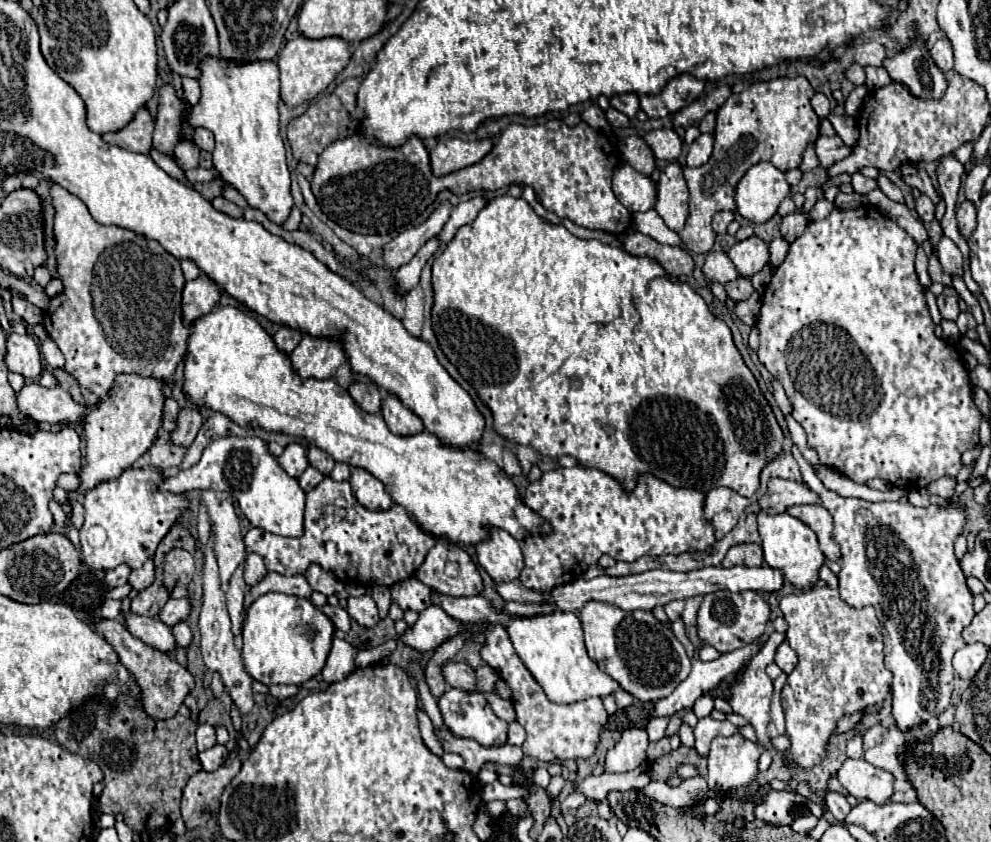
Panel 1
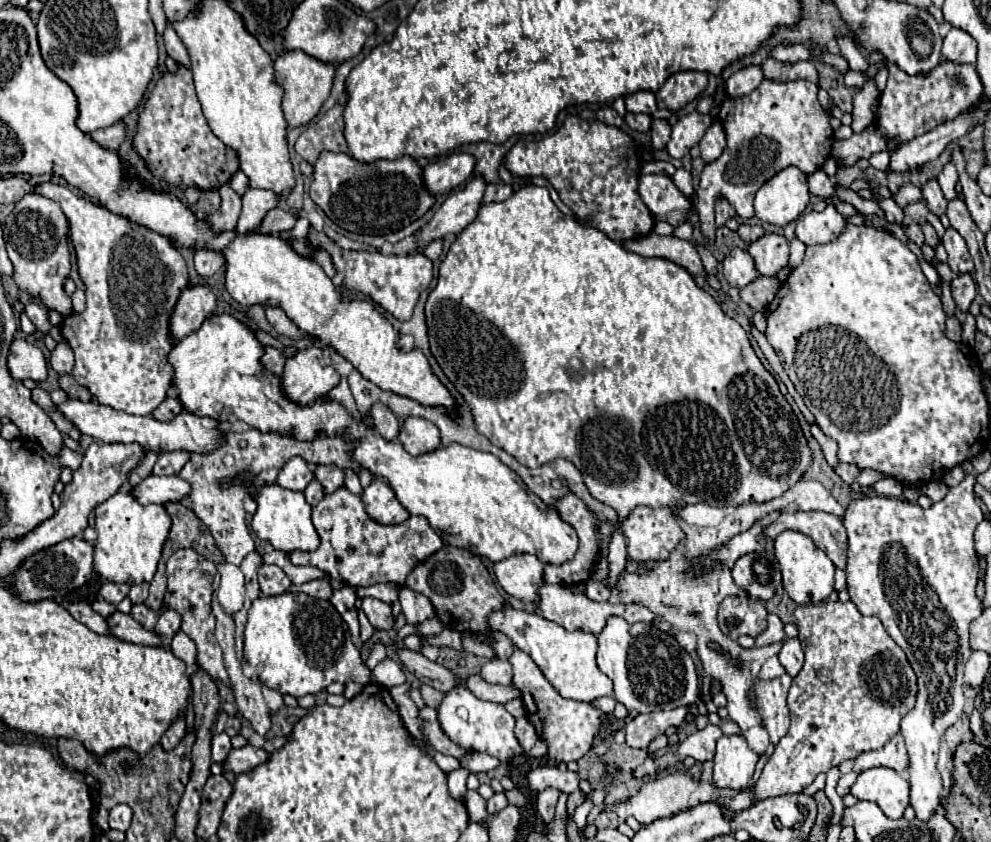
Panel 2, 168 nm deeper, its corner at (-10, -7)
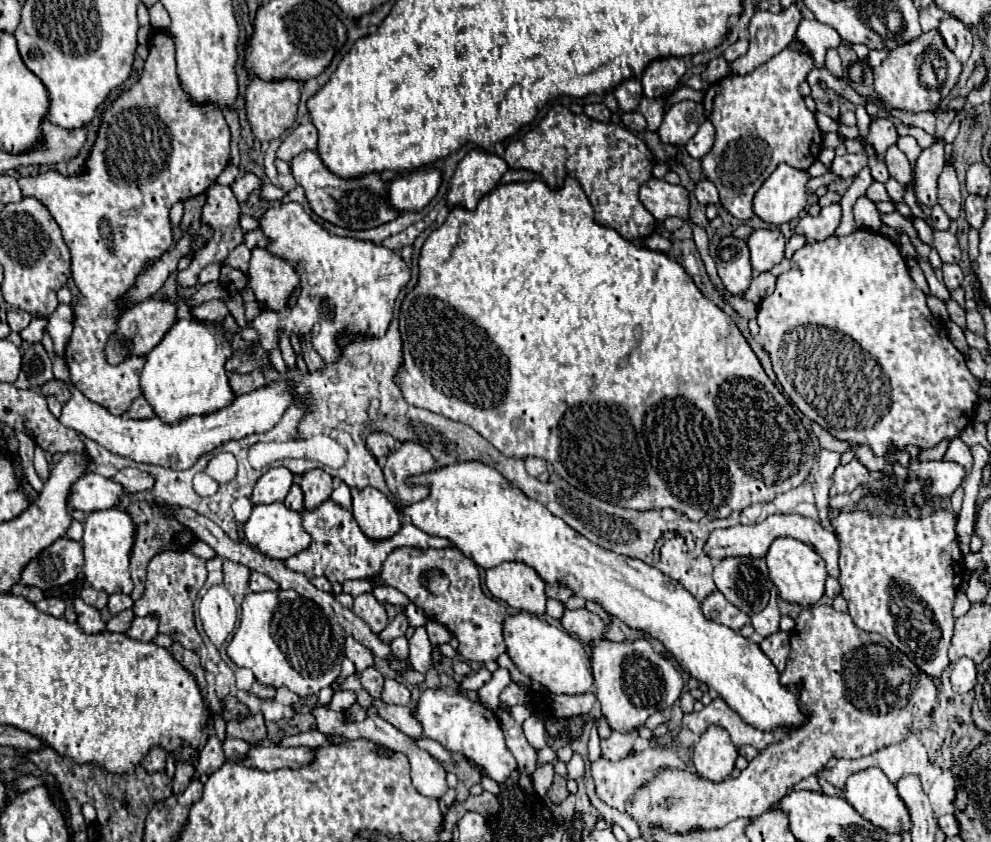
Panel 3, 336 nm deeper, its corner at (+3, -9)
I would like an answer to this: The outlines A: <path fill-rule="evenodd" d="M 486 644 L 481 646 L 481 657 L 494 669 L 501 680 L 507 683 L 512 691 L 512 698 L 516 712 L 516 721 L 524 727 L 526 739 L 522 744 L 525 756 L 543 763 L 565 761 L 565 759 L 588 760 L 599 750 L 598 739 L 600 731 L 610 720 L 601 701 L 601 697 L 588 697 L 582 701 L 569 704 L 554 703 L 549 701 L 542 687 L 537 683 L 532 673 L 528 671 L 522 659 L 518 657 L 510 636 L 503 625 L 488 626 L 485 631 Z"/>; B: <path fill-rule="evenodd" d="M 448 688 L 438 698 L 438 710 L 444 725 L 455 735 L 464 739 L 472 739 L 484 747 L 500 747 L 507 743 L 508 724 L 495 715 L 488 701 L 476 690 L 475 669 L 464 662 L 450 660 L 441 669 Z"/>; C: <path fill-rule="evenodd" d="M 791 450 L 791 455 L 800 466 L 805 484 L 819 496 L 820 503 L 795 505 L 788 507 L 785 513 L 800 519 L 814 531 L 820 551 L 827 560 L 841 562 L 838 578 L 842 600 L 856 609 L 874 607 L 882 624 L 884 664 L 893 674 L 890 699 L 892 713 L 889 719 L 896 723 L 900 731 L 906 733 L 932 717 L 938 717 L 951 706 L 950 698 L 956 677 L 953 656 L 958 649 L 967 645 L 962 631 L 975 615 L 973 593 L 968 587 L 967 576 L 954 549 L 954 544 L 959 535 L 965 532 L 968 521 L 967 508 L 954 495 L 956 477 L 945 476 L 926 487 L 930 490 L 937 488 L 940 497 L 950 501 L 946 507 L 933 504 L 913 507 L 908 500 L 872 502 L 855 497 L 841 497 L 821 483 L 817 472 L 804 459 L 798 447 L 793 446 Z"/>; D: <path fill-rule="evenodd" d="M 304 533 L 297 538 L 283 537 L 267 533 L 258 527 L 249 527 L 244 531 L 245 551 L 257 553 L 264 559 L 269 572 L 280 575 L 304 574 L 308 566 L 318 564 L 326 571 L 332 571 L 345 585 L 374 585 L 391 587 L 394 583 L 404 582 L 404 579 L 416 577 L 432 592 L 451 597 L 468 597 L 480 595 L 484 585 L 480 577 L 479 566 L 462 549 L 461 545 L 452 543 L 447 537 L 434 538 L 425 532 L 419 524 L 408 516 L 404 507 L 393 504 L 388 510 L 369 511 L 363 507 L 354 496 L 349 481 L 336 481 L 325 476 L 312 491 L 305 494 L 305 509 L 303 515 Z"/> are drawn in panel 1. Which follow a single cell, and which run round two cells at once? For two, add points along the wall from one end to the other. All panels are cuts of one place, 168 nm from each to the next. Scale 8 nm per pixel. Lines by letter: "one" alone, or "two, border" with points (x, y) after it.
A: one
B: two, border (448, 687), (454, 686), (464, 690), (476, 691)
C: two, border (820, 502), (832, 518), (832, 537), (839, 546), (840, 560)
D: two, border (437, 538), (413, 572), (413, 575)

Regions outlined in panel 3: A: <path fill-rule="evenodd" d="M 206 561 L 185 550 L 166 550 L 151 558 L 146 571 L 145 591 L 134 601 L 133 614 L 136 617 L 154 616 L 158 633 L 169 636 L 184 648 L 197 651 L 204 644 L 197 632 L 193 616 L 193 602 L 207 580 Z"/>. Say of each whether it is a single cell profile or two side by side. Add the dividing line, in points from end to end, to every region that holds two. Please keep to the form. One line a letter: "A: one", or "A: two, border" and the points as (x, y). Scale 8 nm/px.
A: one

